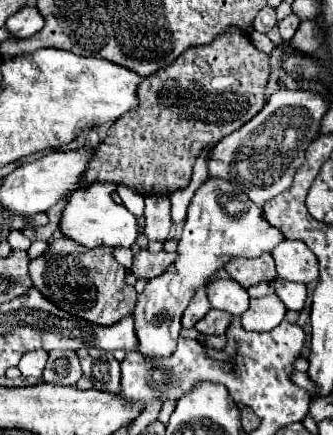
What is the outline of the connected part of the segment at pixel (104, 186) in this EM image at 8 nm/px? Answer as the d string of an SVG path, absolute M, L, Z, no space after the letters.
M92 183L86 191L76 191L62 217L60 217L60 233L66 239L72 239L74 243L82 247L132 247L132 243L138 239L138 225L136 217L124 207L116 205L110 197L110 183Z

